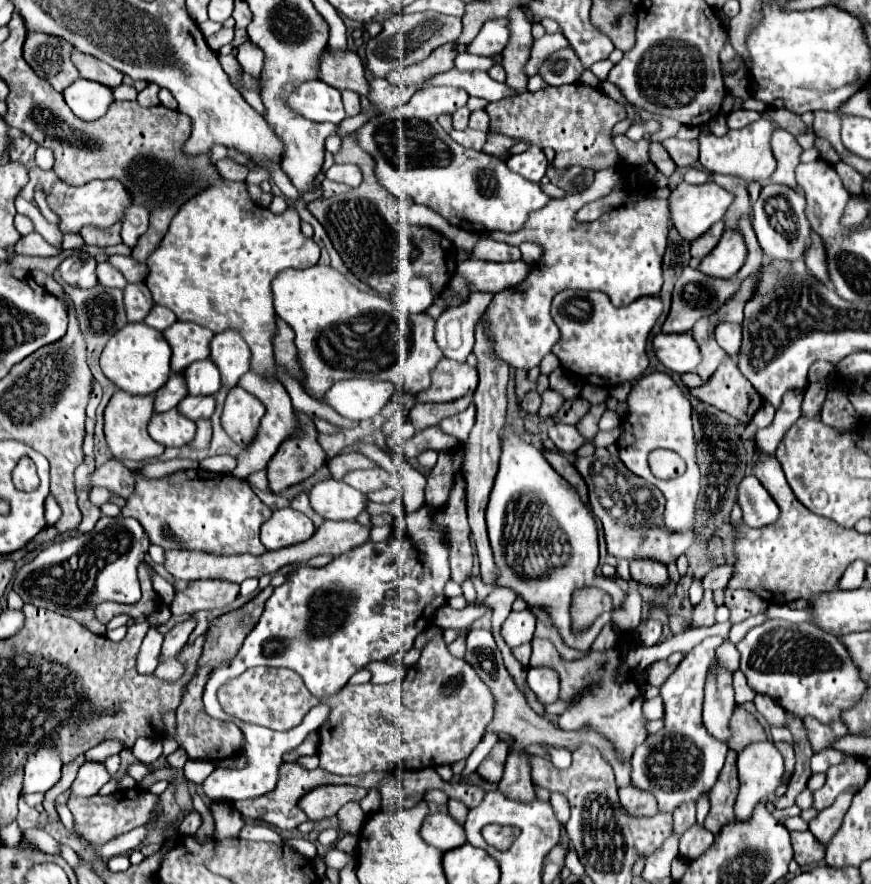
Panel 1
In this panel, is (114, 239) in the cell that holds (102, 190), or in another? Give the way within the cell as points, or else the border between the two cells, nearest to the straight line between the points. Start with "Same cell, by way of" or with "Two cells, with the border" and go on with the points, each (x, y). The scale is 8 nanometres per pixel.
Two cells, with the border (80, 234), (80, 230), (86, 226), (107, 228), (111, 225), (114, 225), (115, 223), (120, 222)

